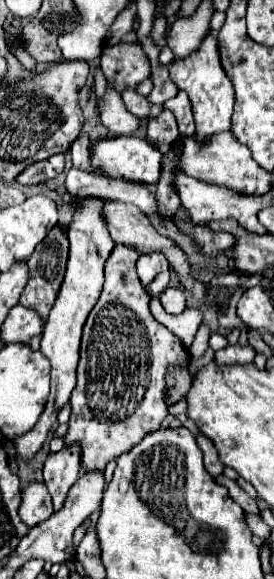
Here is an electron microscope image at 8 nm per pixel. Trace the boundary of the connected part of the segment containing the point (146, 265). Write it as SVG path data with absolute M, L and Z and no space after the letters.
M146 253L138 259L136 263L138 267L138 277L142 281L144 287L150 285L150 281L160 273L160 271L168 271L168 259L164 257L164 253Z

